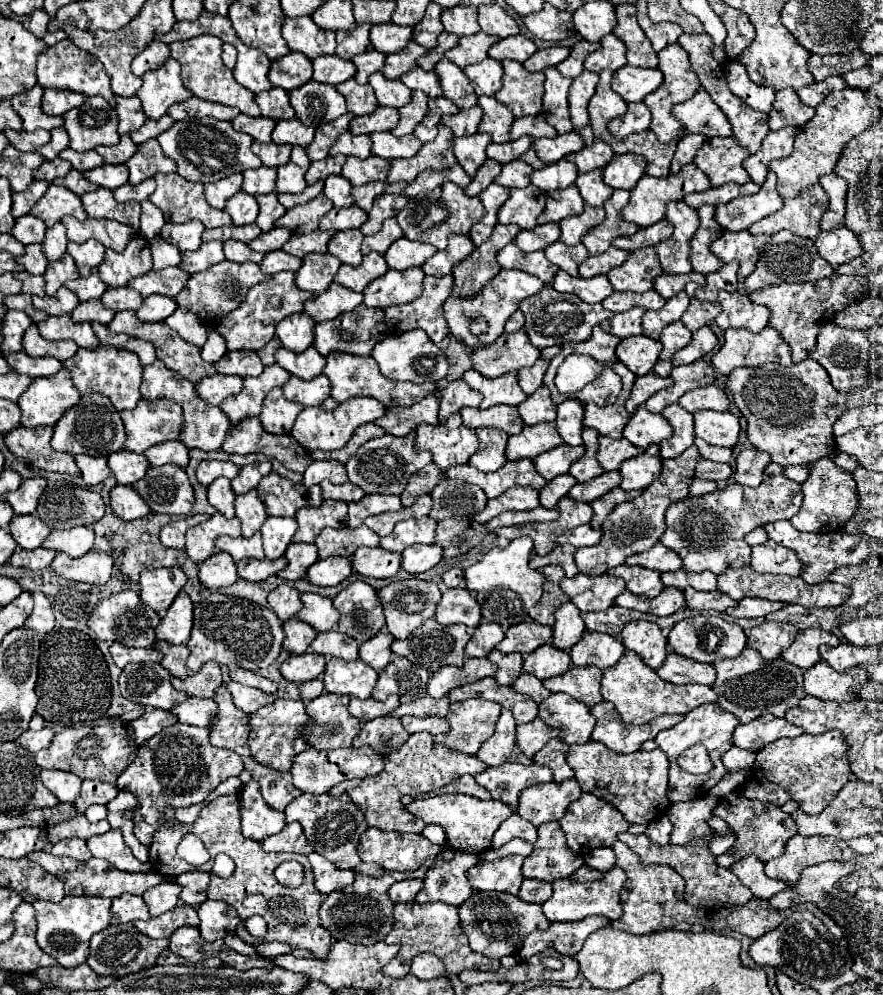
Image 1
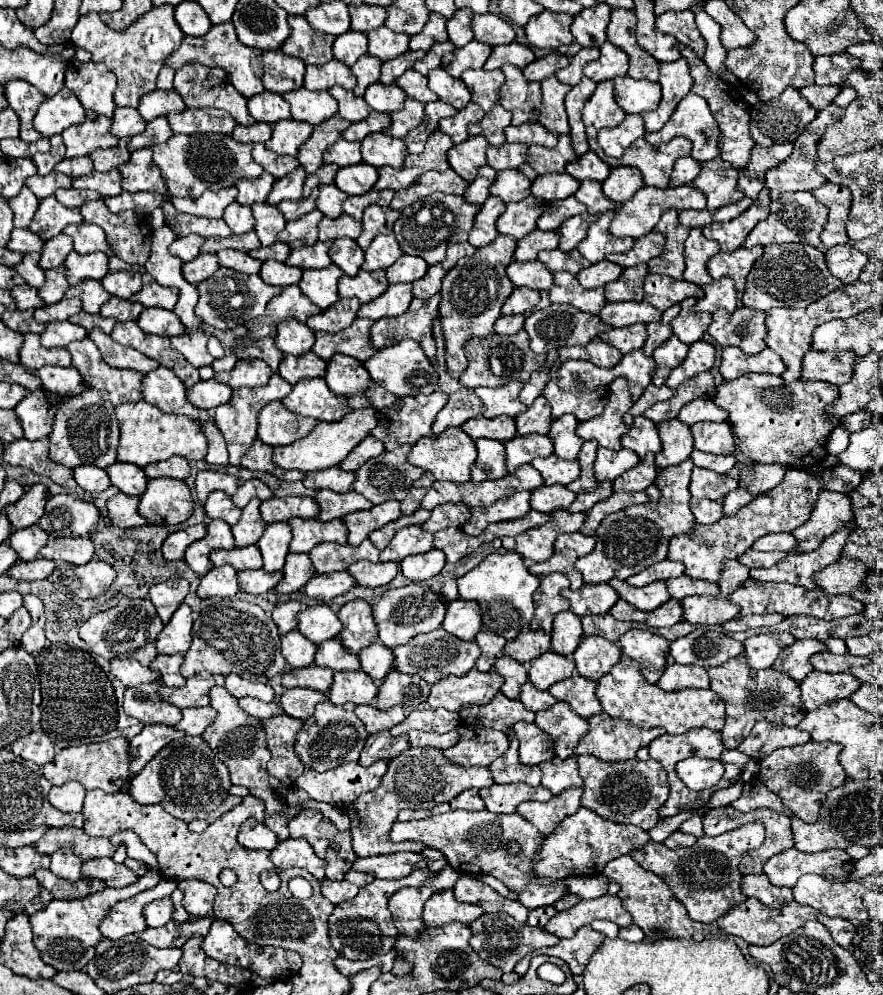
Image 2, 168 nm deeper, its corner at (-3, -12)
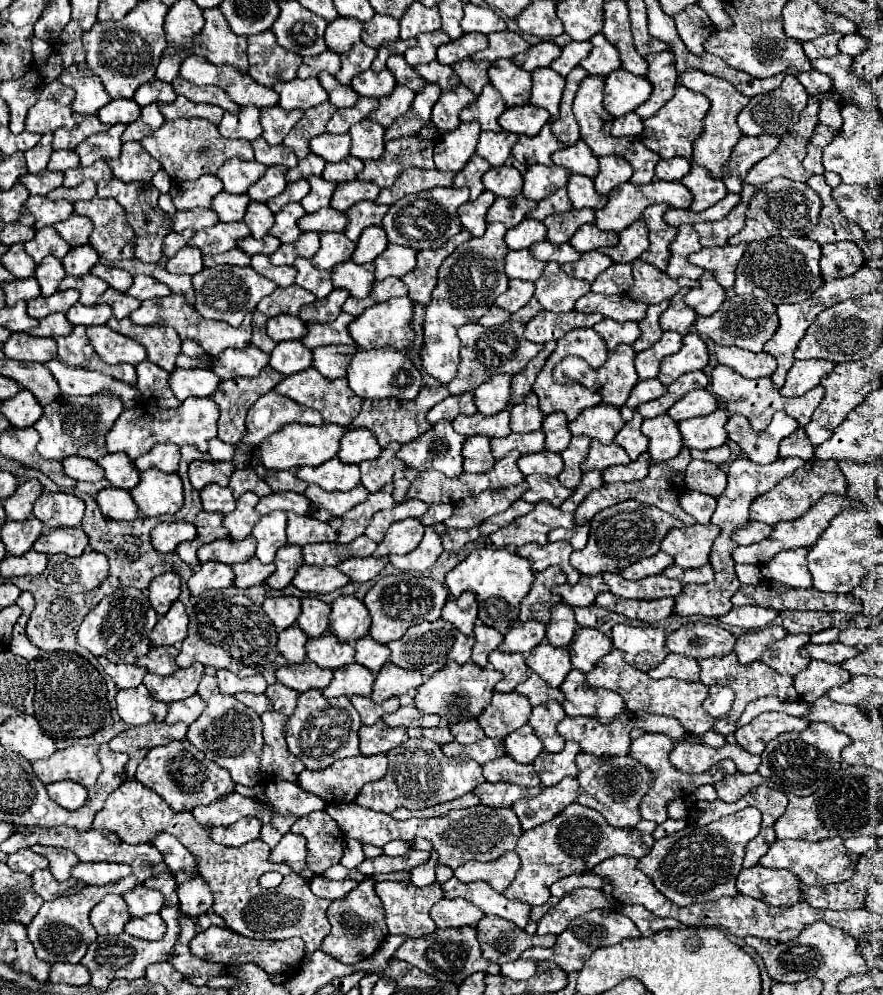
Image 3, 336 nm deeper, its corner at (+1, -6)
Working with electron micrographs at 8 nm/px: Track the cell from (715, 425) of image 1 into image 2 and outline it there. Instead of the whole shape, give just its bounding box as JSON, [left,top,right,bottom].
[691,423,735,455]

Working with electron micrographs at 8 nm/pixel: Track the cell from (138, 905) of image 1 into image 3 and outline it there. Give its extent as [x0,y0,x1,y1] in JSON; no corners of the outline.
[89,895,129,935]

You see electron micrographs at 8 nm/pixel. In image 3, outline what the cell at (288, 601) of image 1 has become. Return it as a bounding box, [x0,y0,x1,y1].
[263,597,301,631]

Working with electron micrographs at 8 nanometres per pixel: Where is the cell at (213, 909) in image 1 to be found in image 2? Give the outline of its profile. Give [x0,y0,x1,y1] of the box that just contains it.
[201,919,303,979]

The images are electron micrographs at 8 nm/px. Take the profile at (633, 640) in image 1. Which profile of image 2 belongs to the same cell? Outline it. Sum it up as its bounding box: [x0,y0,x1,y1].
[619,629,669,683]

